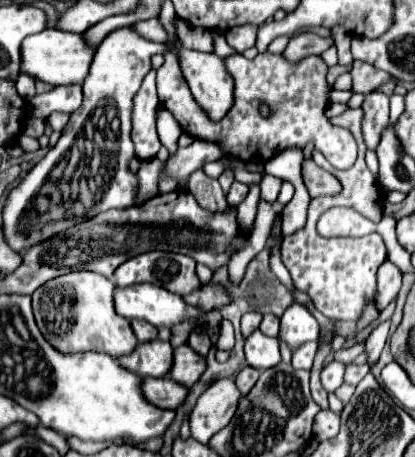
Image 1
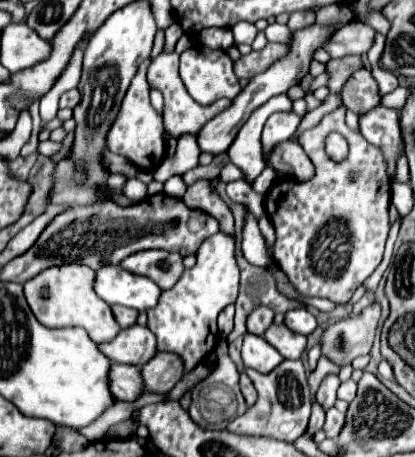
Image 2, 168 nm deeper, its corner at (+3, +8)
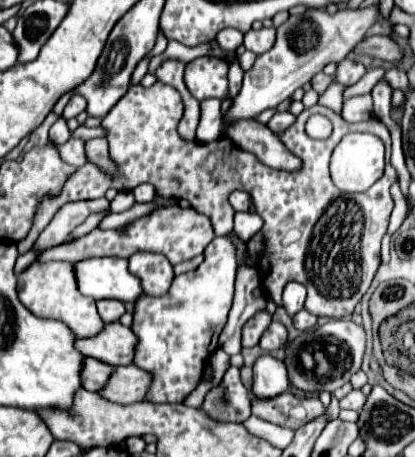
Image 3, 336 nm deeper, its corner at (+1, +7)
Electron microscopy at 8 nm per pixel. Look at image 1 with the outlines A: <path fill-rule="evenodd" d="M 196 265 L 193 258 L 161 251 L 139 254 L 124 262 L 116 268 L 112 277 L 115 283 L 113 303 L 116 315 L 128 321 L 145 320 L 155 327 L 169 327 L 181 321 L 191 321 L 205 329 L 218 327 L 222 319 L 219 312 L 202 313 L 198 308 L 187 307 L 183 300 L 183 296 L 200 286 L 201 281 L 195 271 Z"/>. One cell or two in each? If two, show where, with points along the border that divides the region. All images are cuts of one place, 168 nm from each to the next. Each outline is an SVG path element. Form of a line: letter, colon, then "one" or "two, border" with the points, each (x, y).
A: two, border (115, 287), (146, 282), (159, 285), (182, 297)

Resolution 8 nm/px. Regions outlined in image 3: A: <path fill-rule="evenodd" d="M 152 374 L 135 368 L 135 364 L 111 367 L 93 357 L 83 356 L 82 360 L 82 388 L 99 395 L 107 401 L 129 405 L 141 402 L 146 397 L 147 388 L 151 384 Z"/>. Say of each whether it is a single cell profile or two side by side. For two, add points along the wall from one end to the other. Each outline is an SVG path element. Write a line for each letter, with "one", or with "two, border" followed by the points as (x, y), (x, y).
A: two, border (114, 367), (109, 378), (99, 391)

